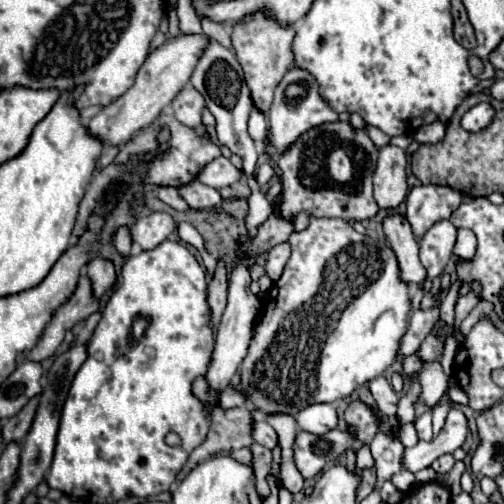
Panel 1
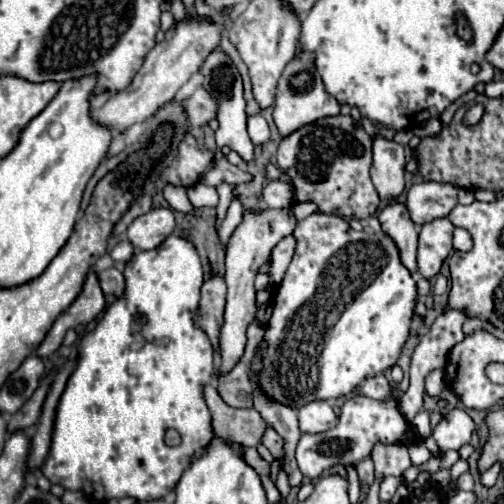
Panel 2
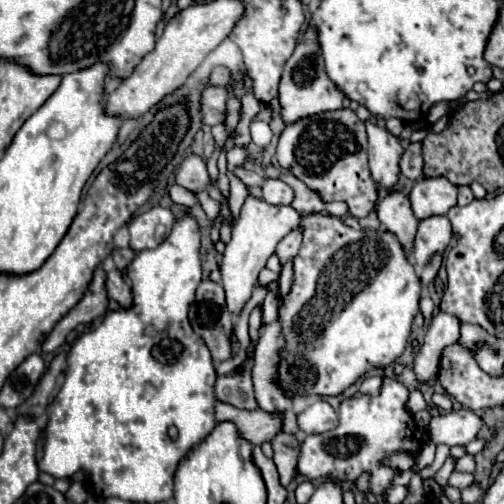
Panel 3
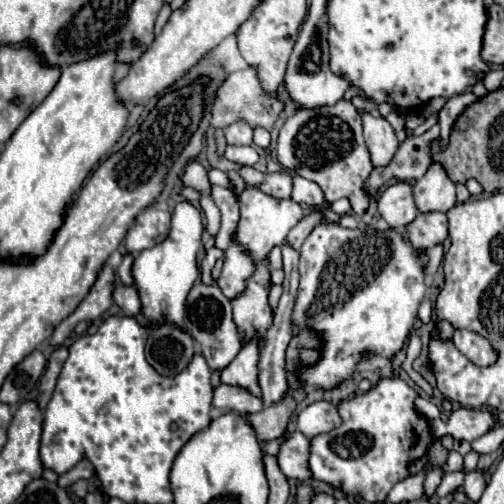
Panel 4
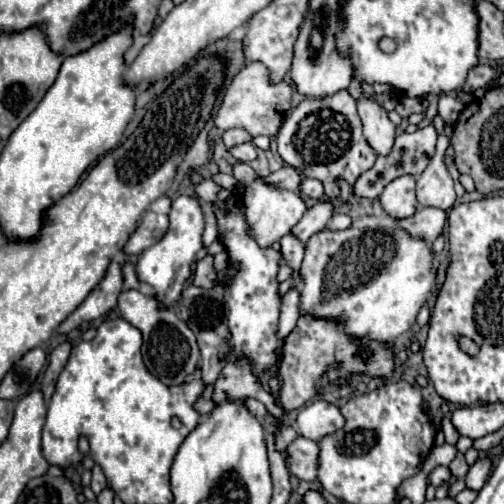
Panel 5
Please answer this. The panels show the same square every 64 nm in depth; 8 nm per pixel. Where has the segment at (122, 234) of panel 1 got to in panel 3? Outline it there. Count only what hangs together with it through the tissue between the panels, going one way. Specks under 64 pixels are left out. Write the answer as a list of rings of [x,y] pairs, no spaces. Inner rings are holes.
[[[116,248],[116,250],[112,252],[112,258],[114,258],[116,268],[124,274],[126,266],[128,266],[128,264],[132,262],[132,258],[134,258],[134,250],[132,250],[132,248]]]

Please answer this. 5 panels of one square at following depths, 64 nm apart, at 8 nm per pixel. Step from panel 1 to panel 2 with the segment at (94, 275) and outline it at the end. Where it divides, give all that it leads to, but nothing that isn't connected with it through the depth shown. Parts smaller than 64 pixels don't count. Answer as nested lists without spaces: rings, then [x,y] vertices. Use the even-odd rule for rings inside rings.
[[[114,266],[98,272],[98,280],[100,280],[100,288],[104,294],[120,296],[120,292],[124,292],[124,276]]]

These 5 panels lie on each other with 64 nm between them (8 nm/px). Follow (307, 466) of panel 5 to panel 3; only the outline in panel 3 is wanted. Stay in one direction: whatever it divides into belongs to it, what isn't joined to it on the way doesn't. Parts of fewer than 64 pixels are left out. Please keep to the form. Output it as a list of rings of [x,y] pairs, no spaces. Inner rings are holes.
[[[278,432],[272,440],[272,450],[274,450],[274,464],[278,468],[280,474],[280,484],[286,488],[290,484],[290,480],[296,476],[294,468],[296,468],[296,460],[298,460],[298,444],[300,440],[296,436]]]

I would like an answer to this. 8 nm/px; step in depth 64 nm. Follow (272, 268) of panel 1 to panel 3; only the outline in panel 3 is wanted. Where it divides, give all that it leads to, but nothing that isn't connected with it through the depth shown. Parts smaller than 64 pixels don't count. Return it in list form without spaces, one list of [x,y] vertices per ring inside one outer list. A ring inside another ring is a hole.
[[[292,230],[288,236],[282,238],[282,242],[276,246],[276,256],[280,258],[280,266],[284,266],[286,262],[290,262],[296,256],[300,242],[302,242],[300,230]]]

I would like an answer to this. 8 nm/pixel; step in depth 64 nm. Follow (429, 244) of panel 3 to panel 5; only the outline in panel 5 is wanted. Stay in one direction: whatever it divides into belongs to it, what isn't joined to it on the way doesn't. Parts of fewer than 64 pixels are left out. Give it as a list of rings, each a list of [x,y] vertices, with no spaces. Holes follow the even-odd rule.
[[[418,208],[416,214],[408,220],[396,220],[414,240],[424,240],[432,244],[446,226],[446,212],[440,208]]]

